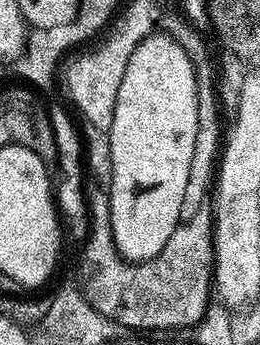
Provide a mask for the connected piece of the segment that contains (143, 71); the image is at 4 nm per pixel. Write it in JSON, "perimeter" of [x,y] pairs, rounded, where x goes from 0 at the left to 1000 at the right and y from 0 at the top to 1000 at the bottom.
{"perimeter":[[[588,99],[588,101],[569,101],[554,107],[550,116],[535,125],[535,130],[523,133],[504,165],[492,168],[488,200],[477,203],[473,235],[462,238],[458,243],[458,270],[446,272],[442,339],[431,342],[431,359],[423,371],[423,380],[435,386],[435,394],[438,394],[438,432],[446,435],[435,446],[427,446],[427,458],[435,464],[435,472],[450,481],[438,481],[431,487],[427,516],[415,525],[415,542],[423,542],[423,583],[415,583],[415,600],[423,606],[423,661],[431,667],[431,678],[438,681],[438,710],[454,716],[454,733],[469,739],[469,748],[477,754],[492,754],[504,759],[542,759],[554,754],[577,754],[592,742],[585,733],[577,733],[577,475],[585,470],[585,446],[654,446],[654,443],[665,443],[665,429],[704,429],[704,435],[727,435],[742,429],[742,365],[750,359],[750,249],[754,243],[758,243],[758,226],[742,203],[742,180],[731,171],[723,171],[723,165],[715,162],[715,148],[708,148],[700,136],[688,136],[662,107],[642,104],[635,99]]]}

